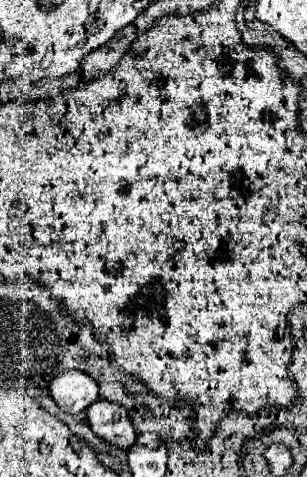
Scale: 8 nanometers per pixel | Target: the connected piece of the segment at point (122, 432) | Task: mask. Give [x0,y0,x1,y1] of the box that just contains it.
[87,400,137,450]

